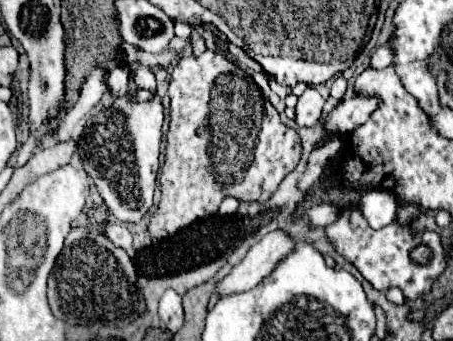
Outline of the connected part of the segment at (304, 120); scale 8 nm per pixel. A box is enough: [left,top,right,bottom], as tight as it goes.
[295,87,323,127]

